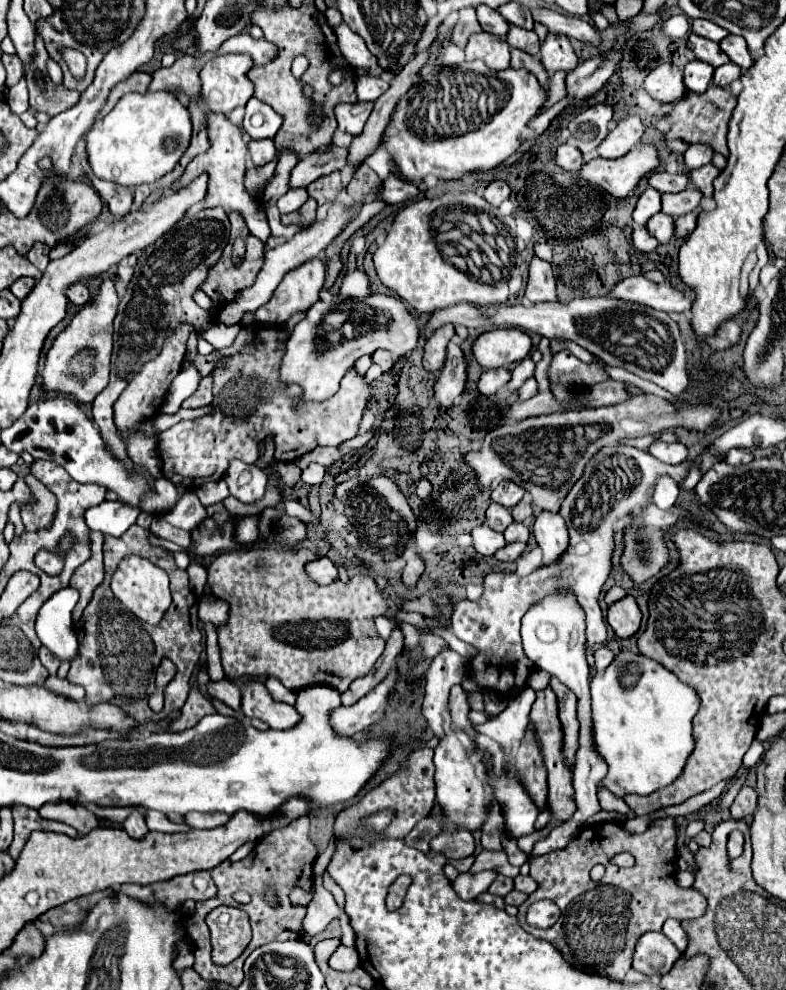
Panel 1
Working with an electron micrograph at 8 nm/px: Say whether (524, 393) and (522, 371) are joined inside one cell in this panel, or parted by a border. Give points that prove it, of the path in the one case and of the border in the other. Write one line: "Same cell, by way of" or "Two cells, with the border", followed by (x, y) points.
Two cells, with the border (518, 391), (523, 386), (523, 383), (529, 377), (534, 376)

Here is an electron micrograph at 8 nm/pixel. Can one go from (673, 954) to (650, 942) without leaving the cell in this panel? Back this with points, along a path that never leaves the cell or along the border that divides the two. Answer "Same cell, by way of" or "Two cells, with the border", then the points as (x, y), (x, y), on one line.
Same cell, by way of (662, 945)

